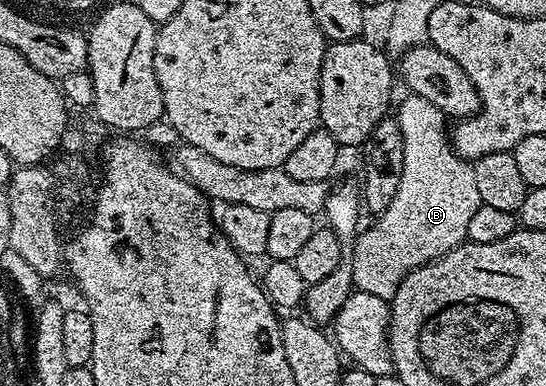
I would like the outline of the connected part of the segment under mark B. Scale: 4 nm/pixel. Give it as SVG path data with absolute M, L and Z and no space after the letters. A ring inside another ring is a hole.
M408 94L394 117L402 128L402 181L390 208L378 215L369 230L361 229L350 246L355 289L389 300L409 272L435 262L467 239L470 219L482 205L472 162L452 151L443 112L430 100Z

